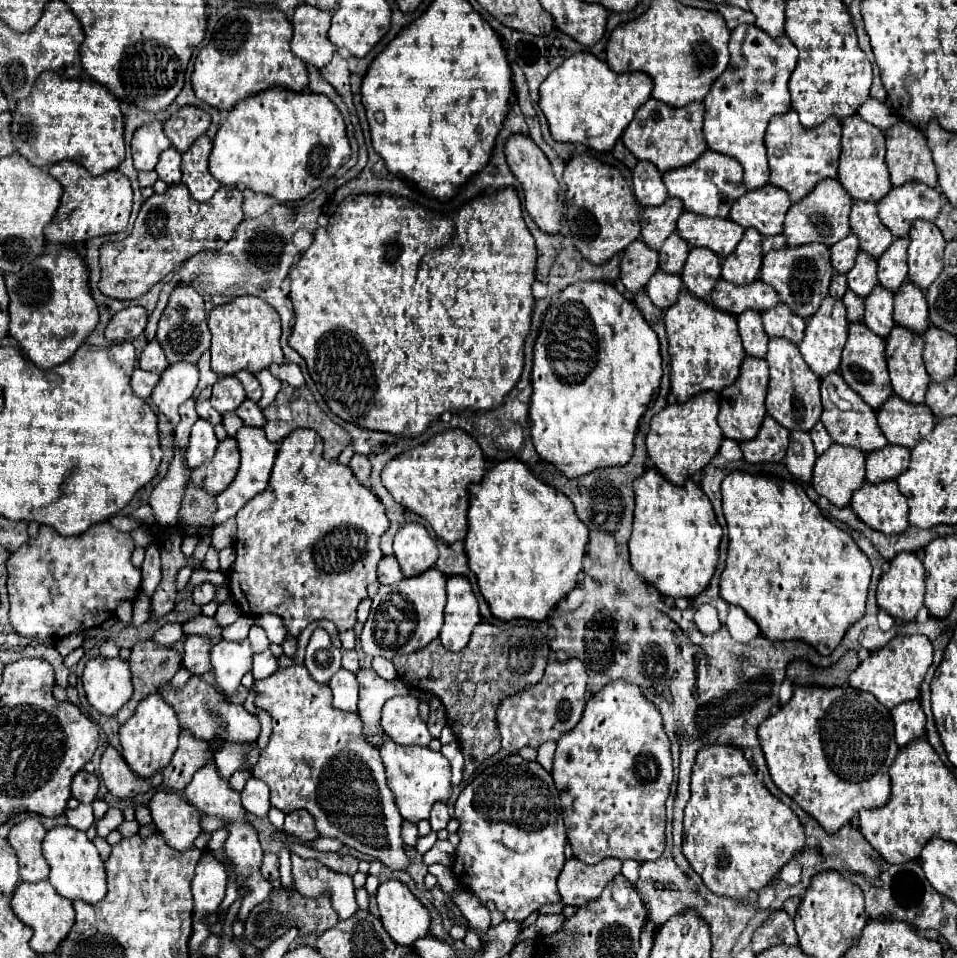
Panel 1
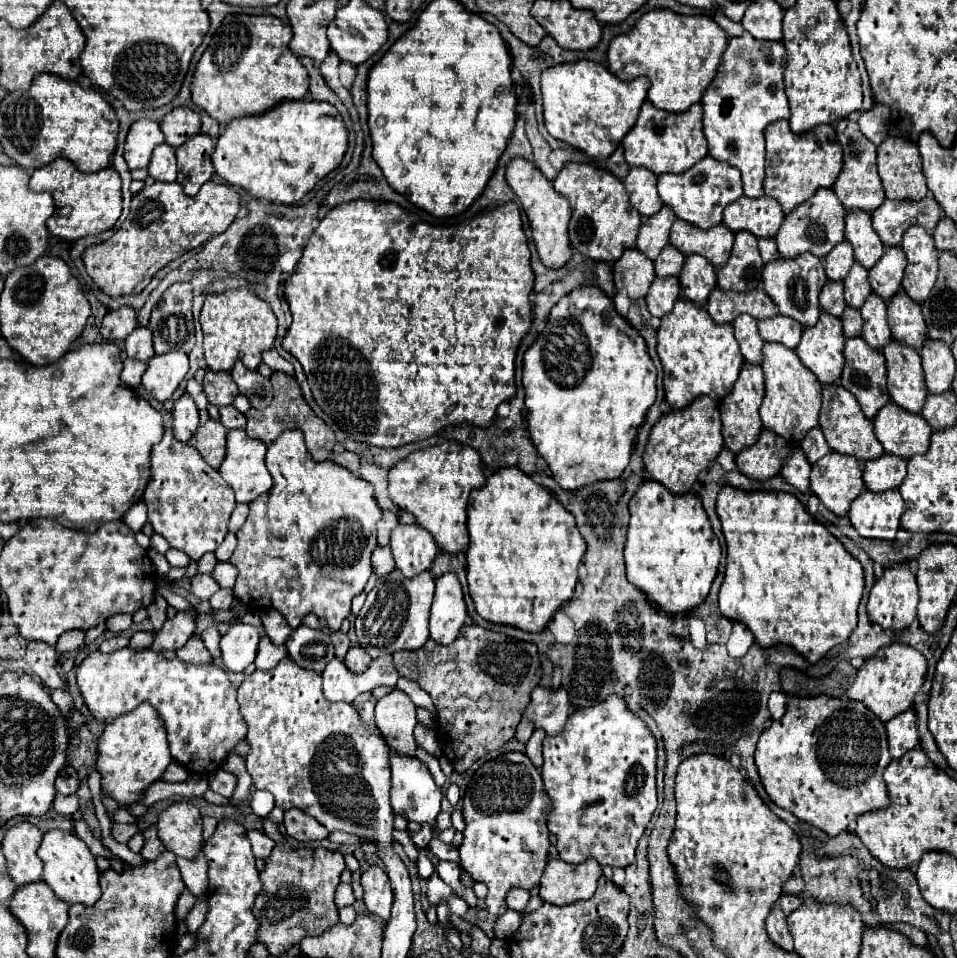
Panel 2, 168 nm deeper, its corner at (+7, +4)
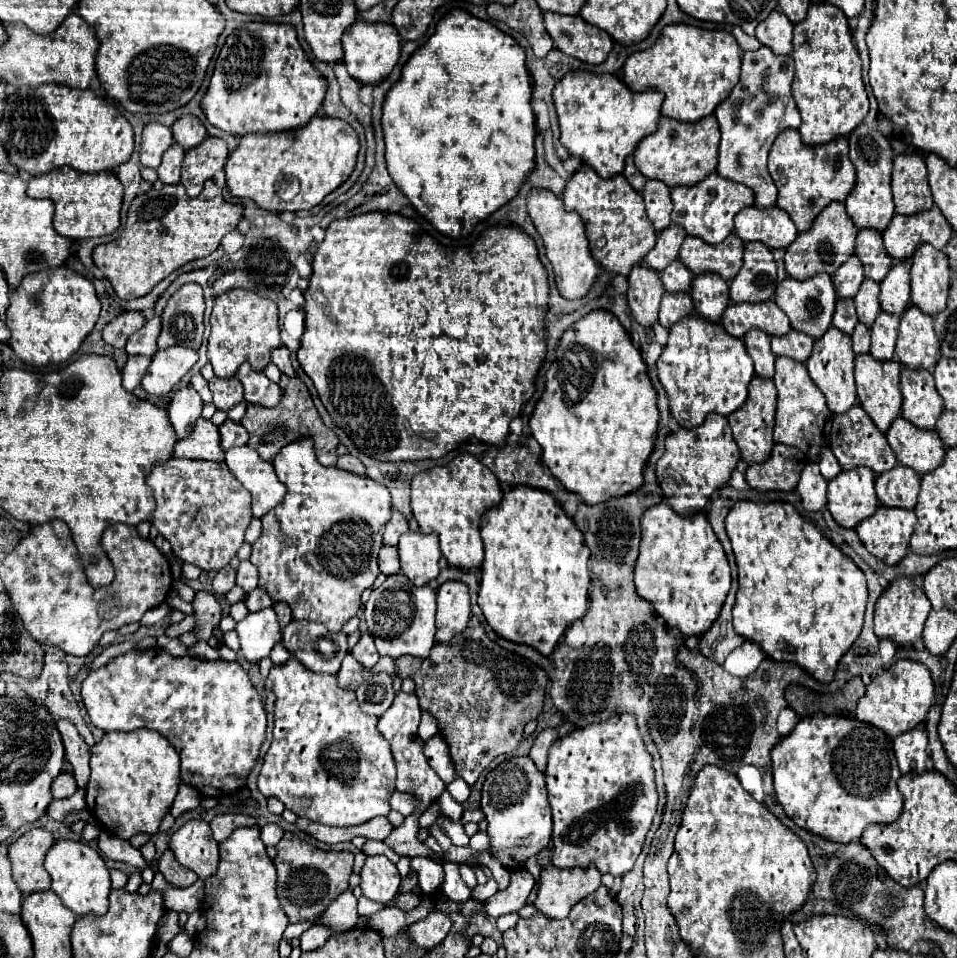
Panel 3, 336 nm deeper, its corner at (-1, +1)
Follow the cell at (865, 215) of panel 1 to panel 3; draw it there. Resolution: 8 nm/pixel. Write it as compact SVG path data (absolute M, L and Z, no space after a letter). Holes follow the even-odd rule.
M861 229L859 231L855 255L863 263L865 277L873 279L877 283L881 283L885 279L885 275L889 273L889 269L893 265L893 259L885 251L881 233L873 231L873 229Z

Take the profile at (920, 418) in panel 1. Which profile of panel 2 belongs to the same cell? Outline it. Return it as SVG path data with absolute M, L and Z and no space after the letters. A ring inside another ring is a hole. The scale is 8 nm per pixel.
M887 402L873 418L875 436L885 452L901 458L923 454L933 434L929 422L921 414L909 414L895 402Z

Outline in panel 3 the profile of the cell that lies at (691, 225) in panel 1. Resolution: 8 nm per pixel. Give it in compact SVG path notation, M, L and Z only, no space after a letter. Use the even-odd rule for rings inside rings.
M735 235L727 237L727 241L719 247L707 245L699 237L685 237L679 261L697 277L701 273L717 273L725 281L733 279L743 261L743 241Z

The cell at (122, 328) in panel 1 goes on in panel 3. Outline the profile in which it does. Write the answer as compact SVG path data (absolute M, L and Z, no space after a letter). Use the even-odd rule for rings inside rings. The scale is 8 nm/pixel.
M123 311L113 321L109 321L103 329L103 339L113 345L115 349L123 349L127 339L141 329L145 323L145 317L139 311Z

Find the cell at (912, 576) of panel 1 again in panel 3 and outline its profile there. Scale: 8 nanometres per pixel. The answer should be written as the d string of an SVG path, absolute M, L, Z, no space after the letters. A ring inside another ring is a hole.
M901 577L895 579L879 597L877 605L875 605L875 617L873 617L873 631L879 639L891 639L895 645L903 647L903 645L913 645L921 633L923 633L923 623L929 615L931 603L925 595L923 589L919 589L913 579L909 577Z

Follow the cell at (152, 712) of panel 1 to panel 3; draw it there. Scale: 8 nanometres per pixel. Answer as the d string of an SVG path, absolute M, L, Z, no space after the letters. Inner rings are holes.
M137 729L131 733L105 733L105 737L91 747L91 779L85 789L85 803L91 817L97 825L125 841L129 841L137 833L155 835L159 831L161 819L169 813L173 799L179 789L179 757L169 741L151 729Z

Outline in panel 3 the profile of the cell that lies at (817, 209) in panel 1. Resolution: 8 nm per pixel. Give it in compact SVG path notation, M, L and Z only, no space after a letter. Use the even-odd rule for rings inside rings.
M831 203L823 209L823 213L813 221L813 227L805 233L799 233L799 237L787 247L785 253L785 271L793 279L805 279L813 277L813 273L827 273L833 277L833 273L843 265L847 257L855 253L855 237L859 229L849 219L843 203Z

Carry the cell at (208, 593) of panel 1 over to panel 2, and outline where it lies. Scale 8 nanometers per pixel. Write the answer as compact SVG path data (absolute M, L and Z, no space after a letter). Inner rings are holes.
M197 574L195 578L191 578L191 594L201 600L209 600L217 590L219 584L213 580L211 574Z

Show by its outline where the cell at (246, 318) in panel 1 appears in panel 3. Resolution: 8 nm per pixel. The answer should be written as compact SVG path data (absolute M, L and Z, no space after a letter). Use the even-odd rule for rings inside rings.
M231 289L215 299L211 311L209 335L209 363L217 377L233 377L243 361L249 361L255 371L263 371L271 361L271 349L281 347L277 327L277 305L247 289Z

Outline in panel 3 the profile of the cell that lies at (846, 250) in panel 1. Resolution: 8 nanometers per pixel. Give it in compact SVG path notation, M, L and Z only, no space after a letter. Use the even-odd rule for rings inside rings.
M851 255L839 269L837 273L833 275L833 283L835 283L835 289L837 289L837 295L839 299L853 299L863 283L865 275L863 275L863 265L861 261Z

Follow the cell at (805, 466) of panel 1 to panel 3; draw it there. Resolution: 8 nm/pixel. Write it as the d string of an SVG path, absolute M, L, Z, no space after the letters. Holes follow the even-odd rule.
M807 463L801 471L801 479L797 483L797 493L801 495L803 507L807 511L821 511L825 507L827 497L827 483L825 477L821 477L817 463Z

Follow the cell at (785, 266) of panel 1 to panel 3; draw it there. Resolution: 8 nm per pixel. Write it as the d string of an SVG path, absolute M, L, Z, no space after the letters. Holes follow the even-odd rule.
M825 273L805 279L805 281L795 281L795 279L787 277L783 283L779 283L779 287L775 291L775 303L789 317L793 329L807 333L813 339L819 339L831 327L831 319L833 319L835 303L837 303L837 293L835 293L831 277Z

